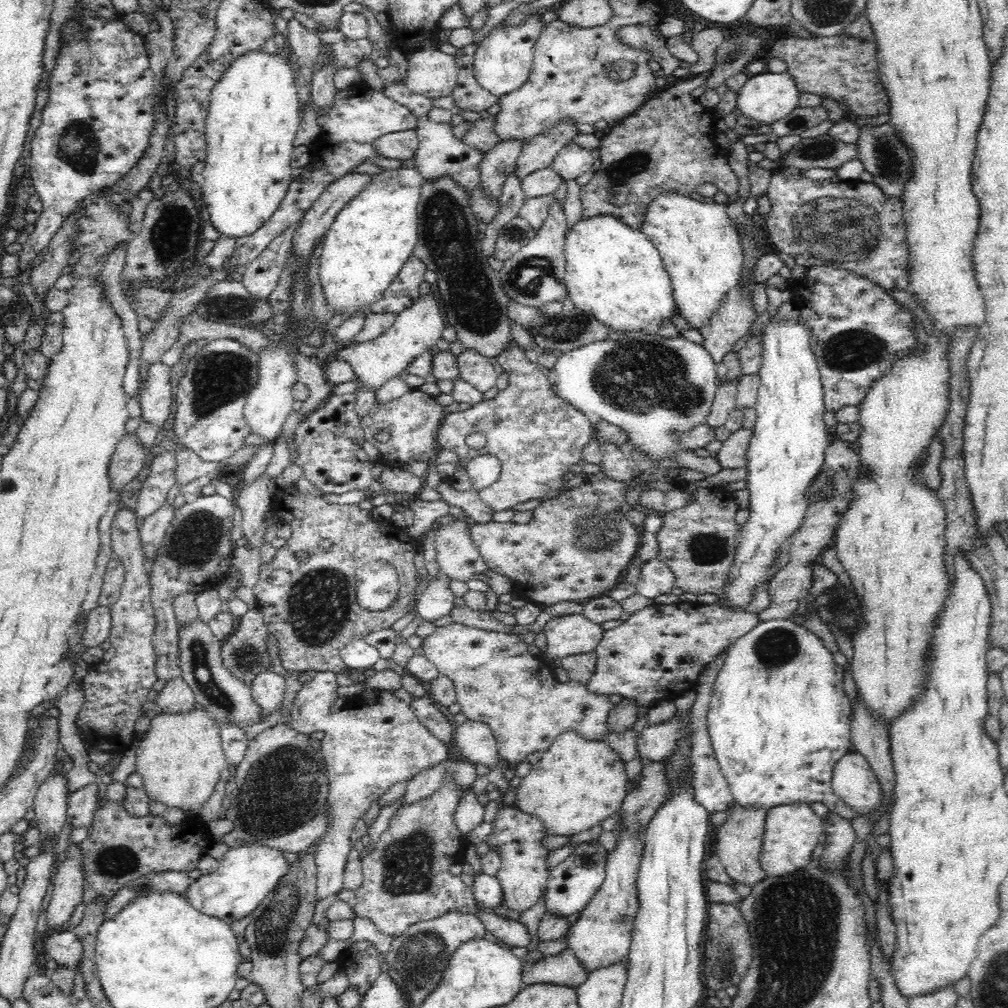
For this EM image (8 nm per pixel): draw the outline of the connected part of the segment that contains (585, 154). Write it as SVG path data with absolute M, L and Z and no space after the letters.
M572 140L560 150L550 167L566 181L576 180L578 176L582 176L584 172L592 168L593 162L594 156L591 152L578 147Z

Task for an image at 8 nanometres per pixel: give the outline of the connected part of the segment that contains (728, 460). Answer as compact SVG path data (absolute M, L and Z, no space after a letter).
M742 427L723 440L716 460L720 468L740 468L746 466L746 456L753 430Z

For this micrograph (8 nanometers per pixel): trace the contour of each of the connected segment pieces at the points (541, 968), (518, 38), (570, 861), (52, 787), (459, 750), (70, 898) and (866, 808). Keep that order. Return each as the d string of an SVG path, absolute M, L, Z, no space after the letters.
M568 948L561 953L545 956L538 961L524 961L521 982L524 986L536 983L579 986L587 980L588 972L576 954Z
M537 15L536 18L515 27L495 27L492 34L477 44L473 64L474 75L480 87L500 97L519 90L528 81L532 71L534 46L544 28L541 18L542 15Z
M598 841L583 842L574 846L574 852L564 862L551 868L544 888L546 913L557 914L566 919L572 914L582 913L602 886L608 853Z
M60 772L50 773L38 787L33 800L35 809L36 828L39 830L40 842L26 847L25 855L34 858L41 851L41 844L49 838L55 837L62 826L67 822L66 789L67 774Z
M467 720L463 724L456 724L451 745L458 757L474 766L484 764L494 770L500 760L495 736L491 728L481 722Z
M70 843L67 846L66 858L54 876L54 888L52 888L48 908L46 908L50 930L66 928L71 923L74 909L83 899L82 857L83 852L79 844Z
M848 751L834 766L831 788L856 814L869 817L879 807L882 791L879 780L865 756Z

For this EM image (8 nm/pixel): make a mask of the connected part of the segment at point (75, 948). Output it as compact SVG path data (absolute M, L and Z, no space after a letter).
M72 930L43 936L43 954L50 954L60 967L77 972L82 961L82 943Z

